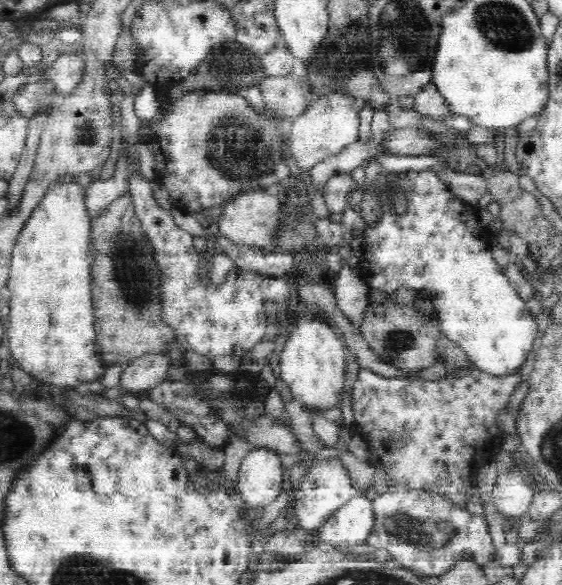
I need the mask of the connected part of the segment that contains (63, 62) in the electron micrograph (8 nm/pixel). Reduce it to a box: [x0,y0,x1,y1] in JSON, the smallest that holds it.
[49,50,86,97]

